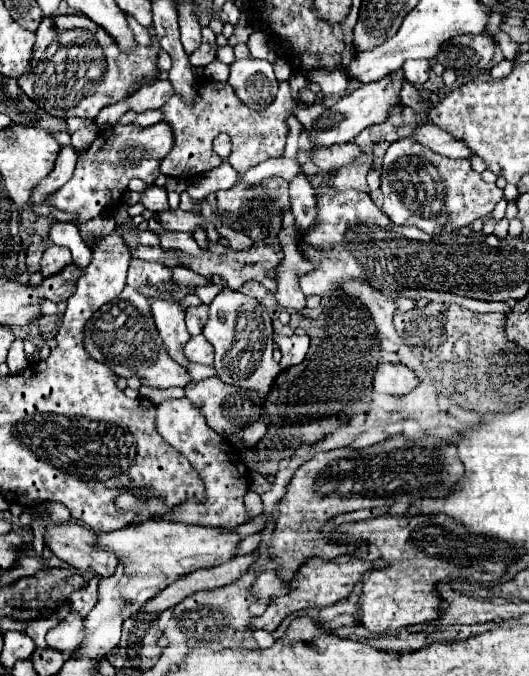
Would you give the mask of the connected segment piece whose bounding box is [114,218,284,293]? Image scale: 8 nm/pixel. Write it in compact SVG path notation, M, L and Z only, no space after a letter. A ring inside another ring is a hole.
M128 218L128 224L116 224L116 230L114 232L120 234L120 238L128 246L128 250L134 250L134 256L136 258L140 258L140 260L152 260L152 262L158 262L158 264L168 266L168 268L172 268L172 266L184 266L184 268L194 270L196 274L202 274L202 276L220 276L230 290L238 290L244 282L256 280L256 282L262 282L268 291L274 293L276 284L272 282L272 278L268 278L268 272L272 268L276 268L280 264L280 260L284 258L284 252L282 252L280 244L278 244L278 238L274 238L274 236L256 242L250 250L229 251L228 254L204 252L202 256L190 256L190 254L176 256L176 254L164 252L164 248L160 248L160 246L142 246L142 244L138 244L136 226L134 226L134 220L132 218ZM128 226L130 226L130 230L128 230Z

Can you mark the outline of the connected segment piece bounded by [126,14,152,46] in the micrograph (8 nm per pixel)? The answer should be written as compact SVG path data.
M126 14L126 20L128 20L128 24L130 24L130 28L132 28L132 32L134 32L134 36L136 36L136 42L140 44L140 46L150 46L152 44L152 36L148 34L148 30L144 28L144 26L140 26L132 16L128 16Z

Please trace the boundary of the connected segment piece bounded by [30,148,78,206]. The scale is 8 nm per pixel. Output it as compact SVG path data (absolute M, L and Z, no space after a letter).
M62 148L60 154L58 154L54 170L44 180L40 180L40 184L32 190L30 202L36 204L36 206L38 204L46 204L46 200L52 194L56 194L72 178L72 172L74 172L74 166L76 166L76 158L78 158L78 154L74 152L74 148Z

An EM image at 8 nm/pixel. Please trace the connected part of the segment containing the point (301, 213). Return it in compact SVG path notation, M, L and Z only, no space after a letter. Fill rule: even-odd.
M298 176L290 182L290 198L296 226L300 232L304 232L316 220L316 190L306 176Z

